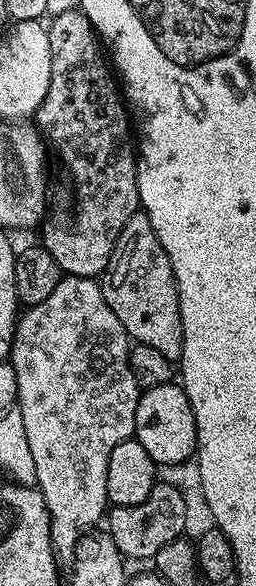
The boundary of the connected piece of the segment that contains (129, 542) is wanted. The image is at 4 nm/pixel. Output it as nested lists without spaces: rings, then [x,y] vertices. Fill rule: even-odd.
[[[155,483],[152,494],[144,498],[144,502],[136,502],[136,506],[120,506],[119,508],[111,507],[108,512],[108,521],[110,527],[108,533],[112,542],[116,544],[116,550],[127,561],[146,560],[153,561],[156,550],[161,550],[163,546],[168,546],[168,542],[179,539],[186,528],[186,496],[174,484]]]

